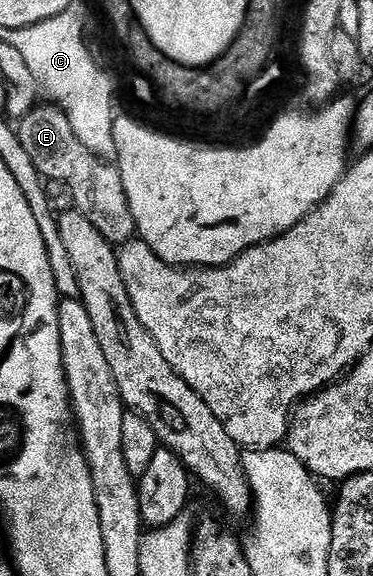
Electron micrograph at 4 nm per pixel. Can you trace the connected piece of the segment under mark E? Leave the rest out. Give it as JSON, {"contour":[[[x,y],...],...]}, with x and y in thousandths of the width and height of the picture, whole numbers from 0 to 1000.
{"contour":[[[131,177],[105,179],[46,210],[43,227],[75,274],[86,274],[86,288],[97,288],[102,300],[126,314],[177,319],[198,345],[196,359],[225,372],[268,406],[279,406],[287,420],[324,427],[362,415],[359,380],[343,358],[343,340],[332,337],[327,304],[303,283],[247,267],[225,247],[204,240],[204,226],[193,226],[193,212],[182,212],[164,188]]]}

